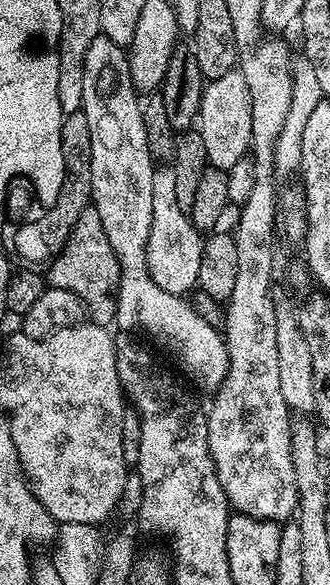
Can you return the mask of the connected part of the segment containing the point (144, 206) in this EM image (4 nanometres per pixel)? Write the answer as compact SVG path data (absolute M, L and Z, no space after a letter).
M101 33L93 41L93 45L89 45L83 64L85 65L85 89L81 110L85 113L91 130L91 164L93 165L91 201L97 213L101 213L101 225L105 225L105 237L109 237L109 245L113 245L115 254L119 256L119 294L115 300L115 323L123 326L120 328L127 333L135 333L135 330L139 330L152 335L169 354L175 355L176 361L183 366L184 376L192 375L199 387L217 389L223 384L223 379L227 375L227 346L224 336L215 325L205 321L204 317L196 315L192 304L186 298L161 289L157 282L151 279L147 268L146 245L149 241L150 226L153 223L153 177L157 167L145 141L143 108L140 100L135 100L137 92L135 86L131 84L127 51Z

